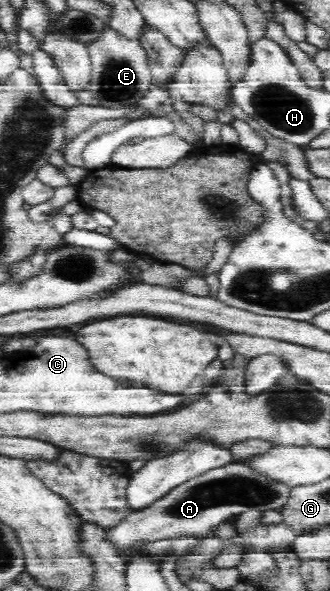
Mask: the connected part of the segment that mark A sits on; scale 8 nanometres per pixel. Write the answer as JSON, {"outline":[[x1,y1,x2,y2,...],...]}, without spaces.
{"outline":[[233,460,180,484,166,497,152,504,153,508,149,506,149,510,134,512,125,522,107,530,108,539,123,551,135,540,154,541,183,534,207,534,226,519,250,509,261,513,267,510,279,511,289,502,293,487,292,484,259,472,246,463]]}

